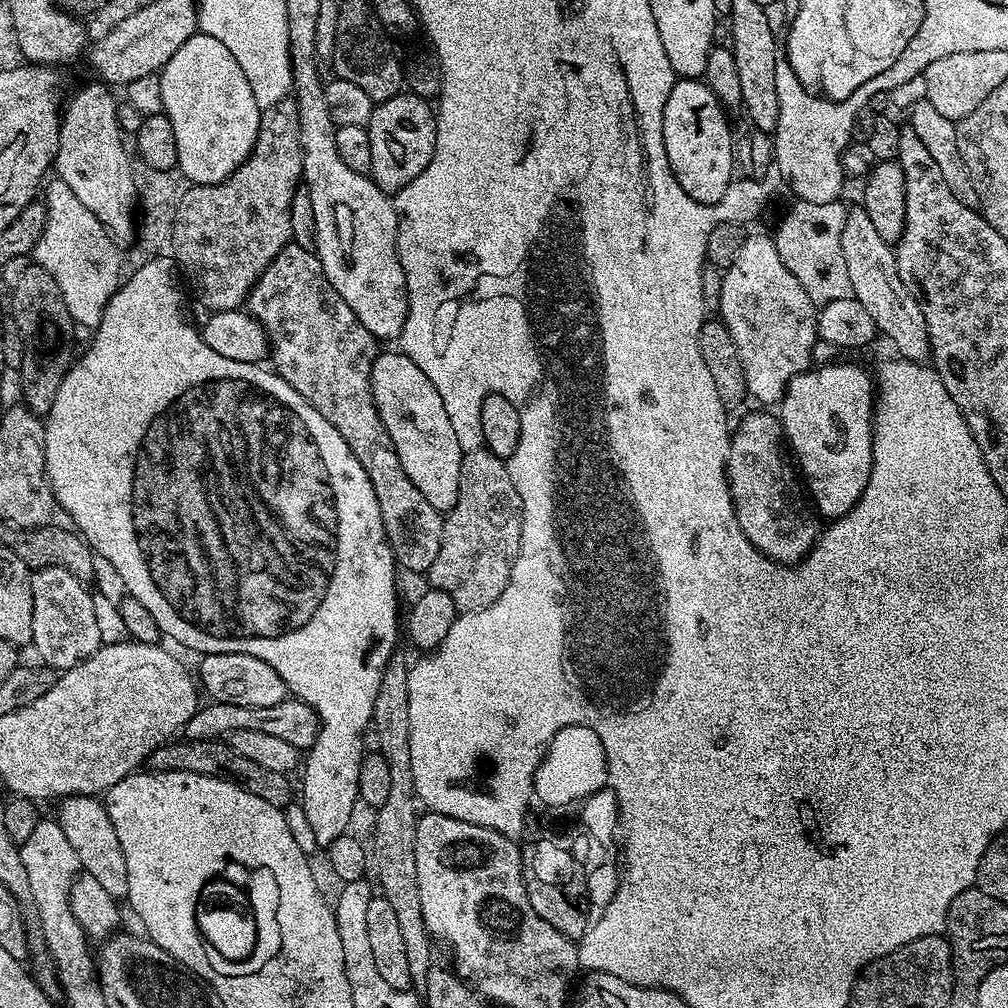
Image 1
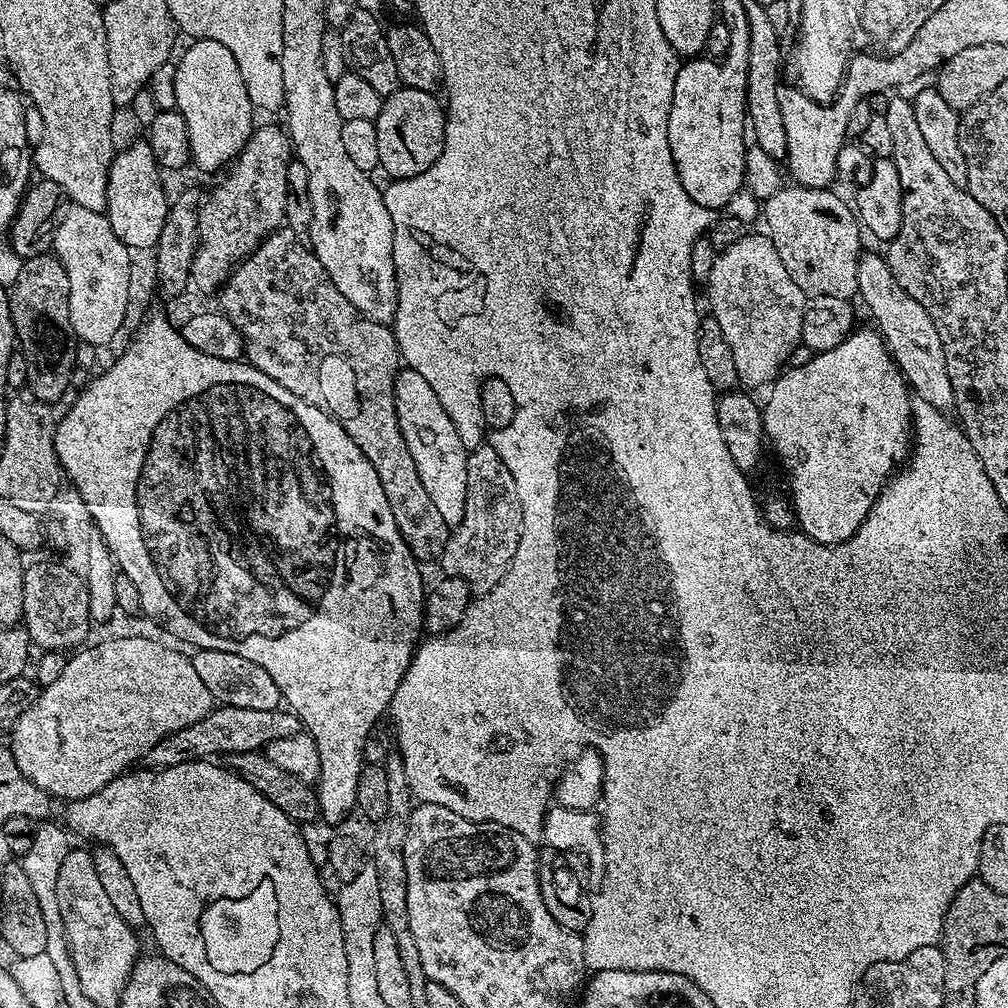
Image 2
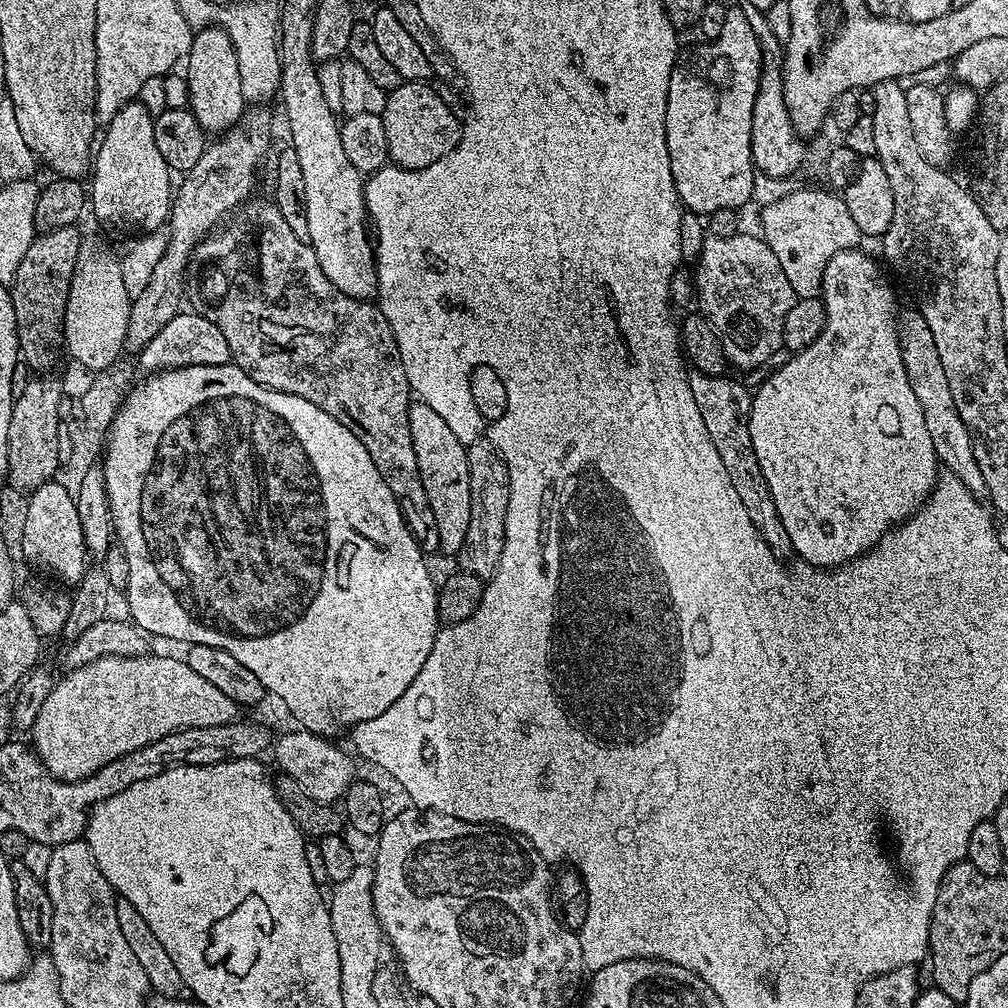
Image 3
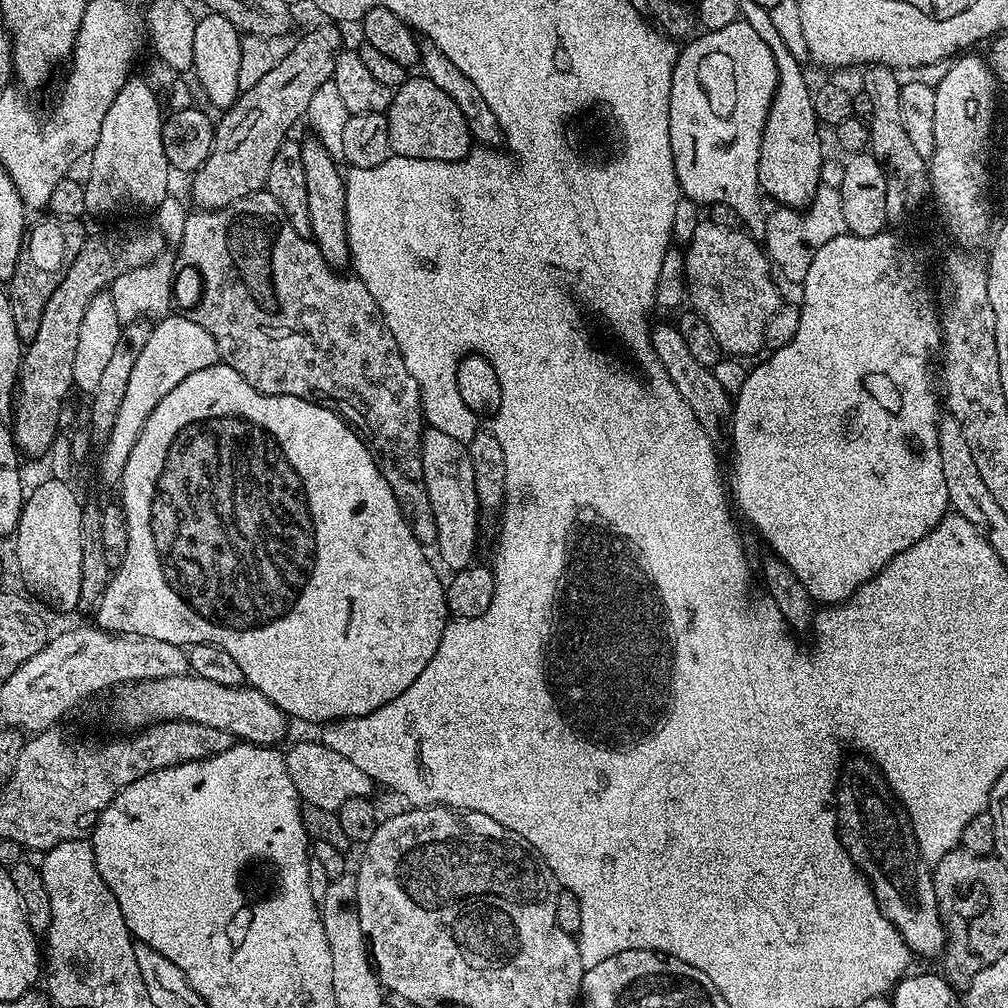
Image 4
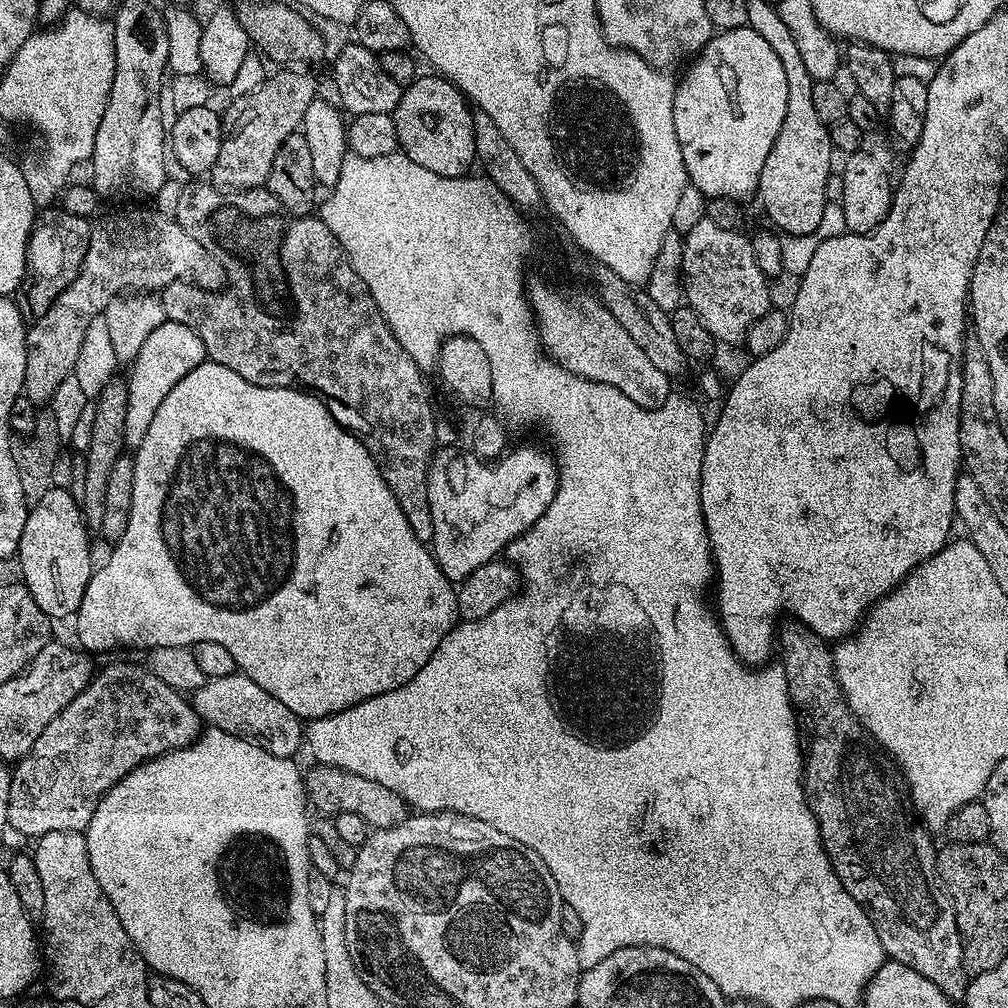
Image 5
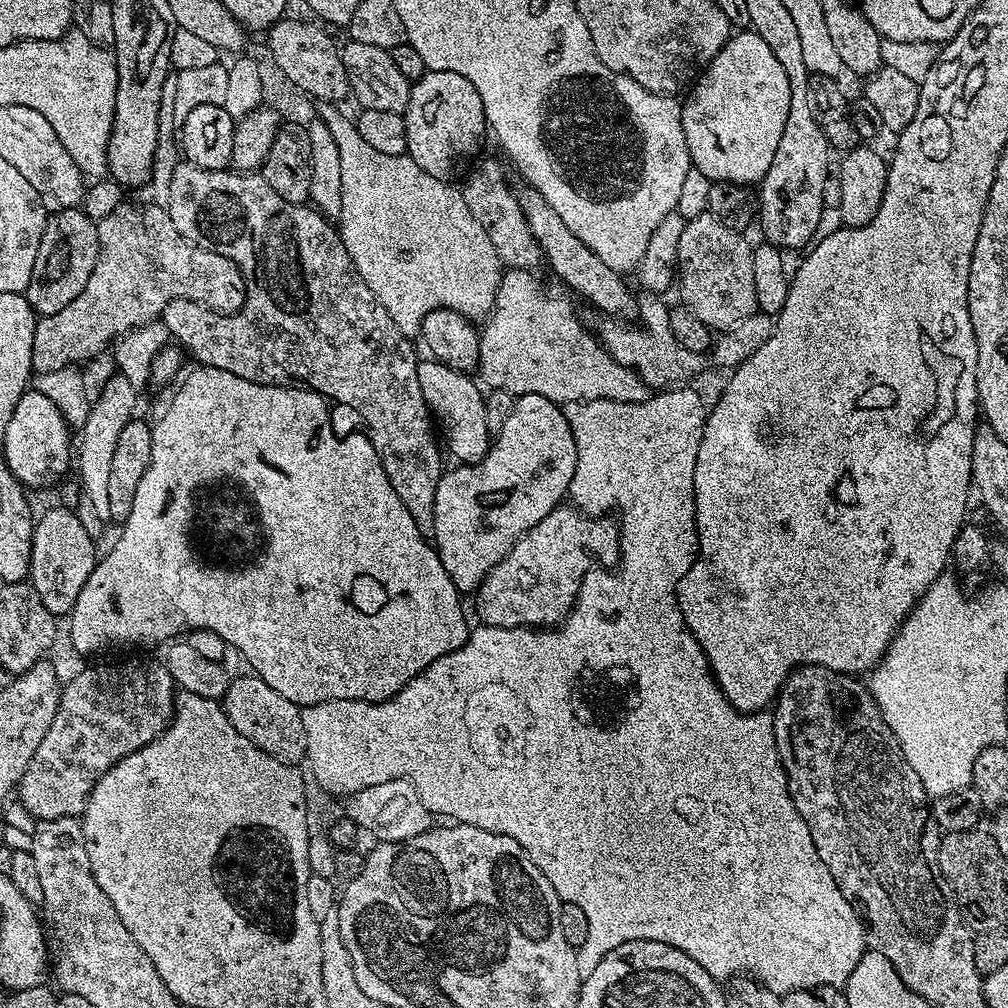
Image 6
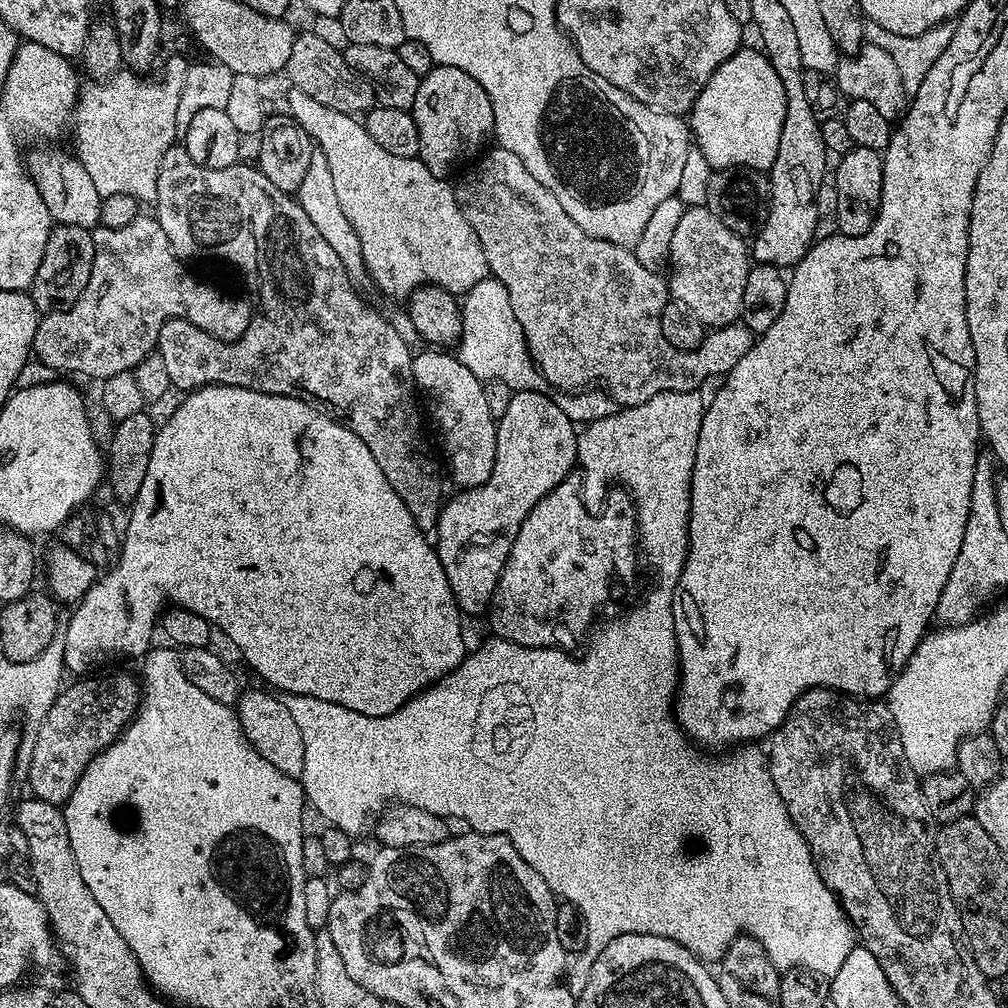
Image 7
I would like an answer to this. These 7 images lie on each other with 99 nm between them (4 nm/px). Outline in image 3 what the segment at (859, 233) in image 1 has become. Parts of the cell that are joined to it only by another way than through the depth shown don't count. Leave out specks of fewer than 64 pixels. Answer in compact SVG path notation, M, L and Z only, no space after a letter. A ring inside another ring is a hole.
M901 311L898 316L896 335L900 338L900 353L906 366L906 378L910 378L910 390L914 390L914 398L918 398L918 406L922 406L922 419L926 421L926 430L930 434L930 442L934 442L936 459L946 467L947 475L958 478L966 490L983 497L988 487L982 478L982 470L978 470L978 458L974 458L973 438L966 422L962 422L962 414L958 414L958 406L954 406L954 394L950 394L950 382L946 378L946 370L942 370L942 358L938 358L938 346L934 346L934 334L930 334L930 326L926 326L926 318L920 311Z

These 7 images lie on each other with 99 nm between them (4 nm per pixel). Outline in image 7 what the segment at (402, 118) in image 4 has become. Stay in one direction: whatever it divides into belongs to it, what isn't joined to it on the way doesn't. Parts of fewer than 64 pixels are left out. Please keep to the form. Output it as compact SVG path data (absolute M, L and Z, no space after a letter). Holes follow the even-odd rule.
M454 66L432 67L430 74L421 79L410 111L418 126L419 160L429 168L430 174L441 178L451 177L451 172L459 164L475 161L489 143L487 140L490 140L496 126L486 90L482 90L466 70L458 70Z

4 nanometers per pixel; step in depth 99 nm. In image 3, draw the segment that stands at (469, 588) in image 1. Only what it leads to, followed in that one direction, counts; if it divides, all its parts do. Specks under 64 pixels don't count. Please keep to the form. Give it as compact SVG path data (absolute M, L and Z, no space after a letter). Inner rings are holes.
M481 438L467 445L470 470L470 526L466 530L466 542L461 546L459 567L465 572L491 574L500 564L504 553L506 510L512 493L512 483L506 462L491 439Z

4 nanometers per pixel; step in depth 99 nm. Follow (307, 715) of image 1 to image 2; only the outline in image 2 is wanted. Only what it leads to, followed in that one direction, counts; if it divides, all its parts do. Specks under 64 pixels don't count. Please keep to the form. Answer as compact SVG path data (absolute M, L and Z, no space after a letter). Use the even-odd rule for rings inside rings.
M242 706L213 707L194 726L186 726L182 730L174 730L158 746L154 746L143 758L143 763L149 769L169 768L184 764L188 760L207 760L215 757L215 752L227 754L229 752L255 752L263 749L274 738L290 738L302 731L302 725L291 710L242 710Z

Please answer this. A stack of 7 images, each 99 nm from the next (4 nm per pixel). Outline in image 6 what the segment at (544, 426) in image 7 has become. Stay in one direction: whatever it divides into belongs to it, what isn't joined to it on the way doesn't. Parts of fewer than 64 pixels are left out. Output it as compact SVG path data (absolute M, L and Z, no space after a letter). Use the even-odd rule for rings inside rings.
M542 394L515 397L510 418L502 426L488 449L488 455L478 464L460 464L443 473L434 494L434 541L450 582L462 594L475 593L486 574L512 552L512 547L546 514L550 514L568 496L570 482L576 476L578 454L574 434L568 425L565 409Z

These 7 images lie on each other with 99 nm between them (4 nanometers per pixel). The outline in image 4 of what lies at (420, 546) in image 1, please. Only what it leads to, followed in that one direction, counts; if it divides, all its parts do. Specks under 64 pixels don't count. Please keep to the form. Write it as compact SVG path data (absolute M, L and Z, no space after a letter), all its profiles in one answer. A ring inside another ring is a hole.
M261 190L234 202L225 208L209 208L207 210L192 210L187 213L185 222L185 234L178 245L179 251L184 251L184 265L178 268L178 275L175 277L174 300L178 305L179 311L185 316L189 316L198 326L206 326L210 330L210 338L214 338L214 346L218 346L218 354L223 363L230 365L250 382L260 392L265 392L268 396L297 396L303 400L312 400L315 404L321 404L323 408L328 408L342 417L346 423L355 428L360 433L360 438L365 446L370 450L374 458L374 466L386 478L410 530L418 543L425 546L435 545L438 526L434 522L434 506L430 506L430 494L426 494L426 482L422 474L422 438L426 431L426 421L424 411L420 405L420 387L418 382L406 370L406 362L402 362L402 354L398 350L398 342L394 342L394 334L386 326L382 314L378 310L378 302L374 302L374 294L366 290L366 286L361 280L357 280L355 275L340 276L337 269L322 258L322 250L316 245L316 241L298 234L294 226L282 214L282 206L274 202L274 198L266 191Z

